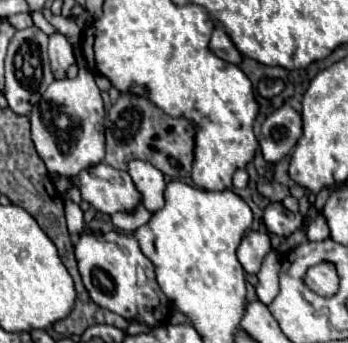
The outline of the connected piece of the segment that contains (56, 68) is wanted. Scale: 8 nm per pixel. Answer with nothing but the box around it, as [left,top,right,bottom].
[48,33,76,79]

